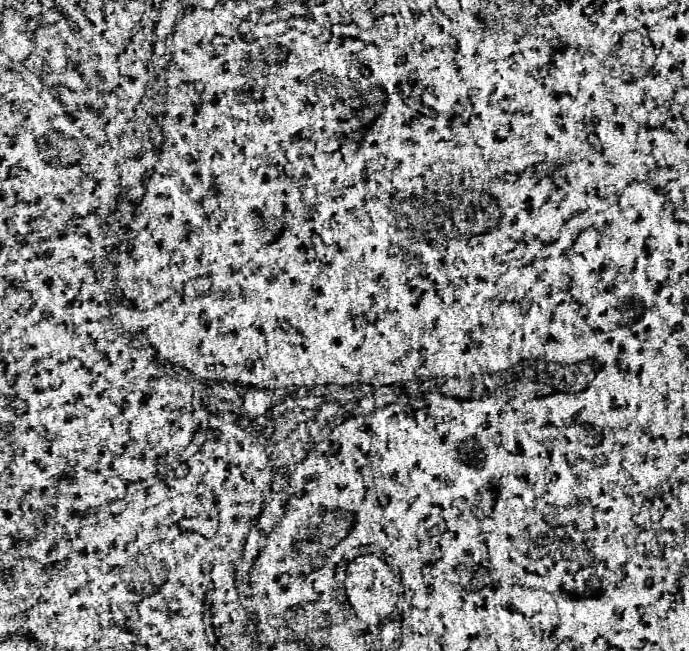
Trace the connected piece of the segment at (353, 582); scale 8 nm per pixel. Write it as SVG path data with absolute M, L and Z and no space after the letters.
M360 555L348 565L348 575L346 575L346 593L348 601L356 613L356 617L364 625L376 625L382 623L390 611L394 609L398 601L398 583L392 567L380 559L378 555Z

